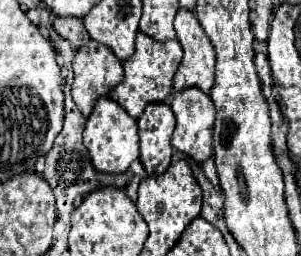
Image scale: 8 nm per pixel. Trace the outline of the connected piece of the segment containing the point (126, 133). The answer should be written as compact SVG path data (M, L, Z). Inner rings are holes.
M100 97L88 117L88 123L84 129L84 145L90 151L90 159L92 159L94 169L106 171L106 173L122 173L140 155L136 119L132 119L124 111L124 107L120 107L110 97Z

